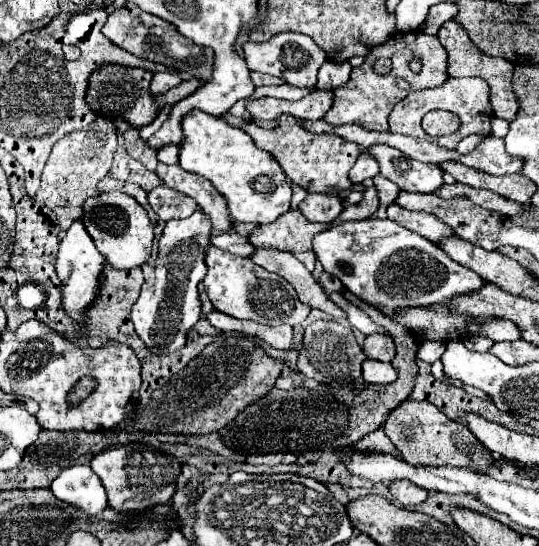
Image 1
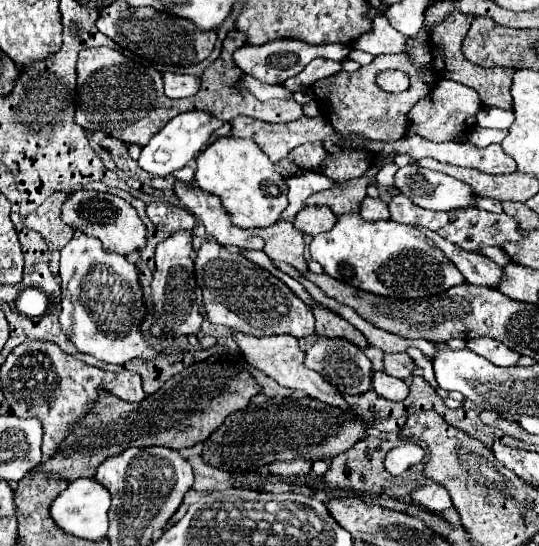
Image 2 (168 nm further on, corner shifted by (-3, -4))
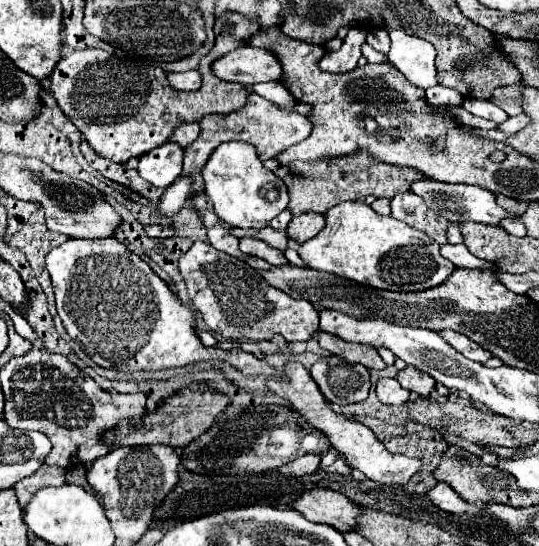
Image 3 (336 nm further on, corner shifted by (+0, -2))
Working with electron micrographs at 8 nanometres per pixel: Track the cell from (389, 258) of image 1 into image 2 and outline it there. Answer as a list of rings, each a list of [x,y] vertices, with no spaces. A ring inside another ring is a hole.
[[[342,214],[332,230],[312,238],[310,254],[328,276],[388,298],[434,296],[464,282],[460,270],[448,262],[444,252],[422,230],[394,220],[370,222],[360,214]]]

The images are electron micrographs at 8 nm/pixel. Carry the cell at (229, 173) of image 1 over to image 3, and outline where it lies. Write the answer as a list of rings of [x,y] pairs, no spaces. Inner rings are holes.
[[[225,142],[213,150],[203,172],[205,194],[213,202],[215,214],[237,228],[265,228],[287,208],[289,196],[283,180],[269,172],[249,142]]]

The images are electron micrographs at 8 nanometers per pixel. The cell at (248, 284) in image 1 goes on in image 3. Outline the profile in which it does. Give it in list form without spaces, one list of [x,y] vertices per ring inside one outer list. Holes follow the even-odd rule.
[[[195,242],[189,252],[179,258],[179,270],[203,322],[211,332],[217,332],[223,338],[269,340],[273,334],[281,334],[287,342],[305,342],[319,330],[319,314],[313,304],[289,298],[285,292],[265,284],[261,274],[247,262],[215,250],[207,242]]]

